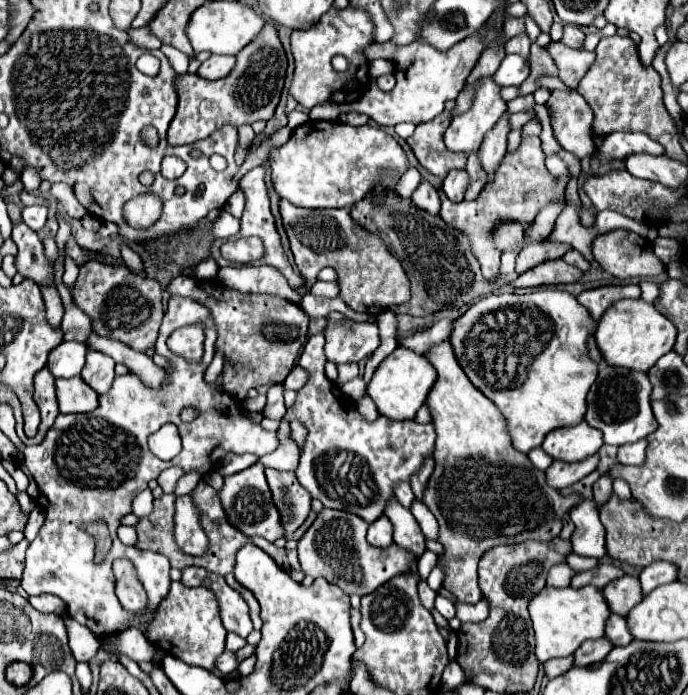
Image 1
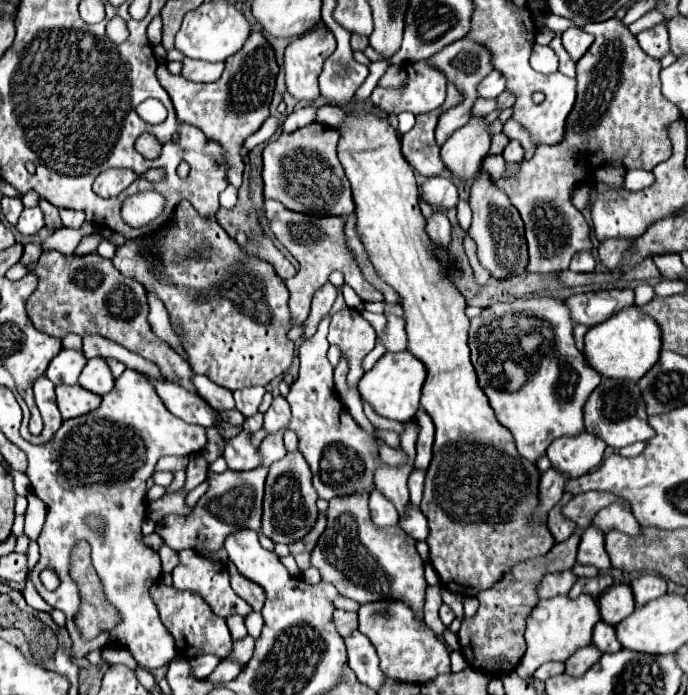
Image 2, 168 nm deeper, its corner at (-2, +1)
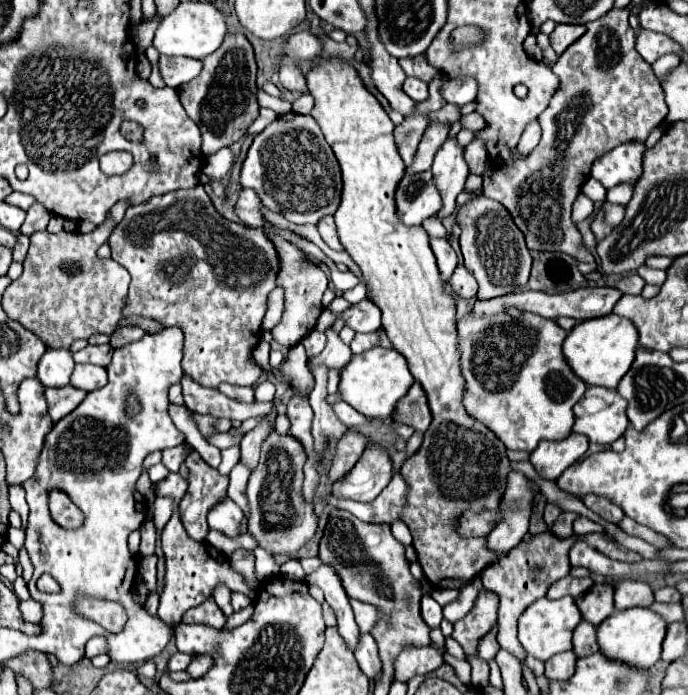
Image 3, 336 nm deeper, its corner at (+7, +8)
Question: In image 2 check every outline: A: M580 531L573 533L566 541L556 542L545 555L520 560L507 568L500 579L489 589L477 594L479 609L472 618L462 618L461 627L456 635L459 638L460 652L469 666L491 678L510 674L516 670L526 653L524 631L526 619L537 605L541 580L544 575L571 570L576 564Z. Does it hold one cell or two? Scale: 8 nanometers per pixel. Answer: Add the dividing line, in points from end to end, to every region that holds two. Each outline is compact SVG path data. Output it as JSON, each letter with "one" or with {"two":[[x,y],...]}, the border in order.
{"A":"one"}

